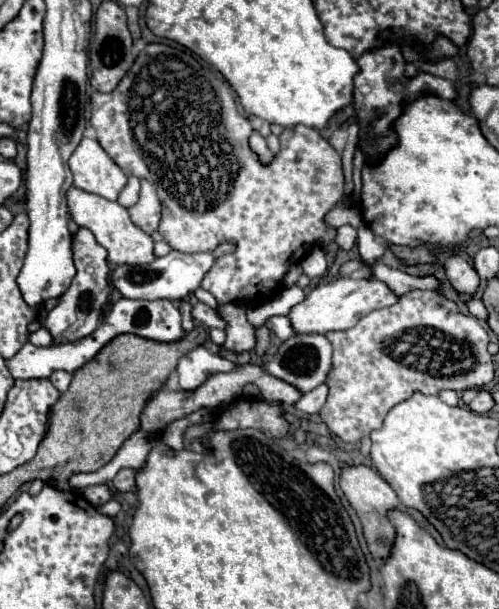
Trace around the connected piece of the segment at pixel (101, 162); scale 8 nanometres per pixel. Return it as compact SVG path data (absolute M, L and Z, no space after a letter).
M82 139L70 157L74 185L88 193L116 201L118 193L126 187L128 177L108 157L108 153L94 139Z

